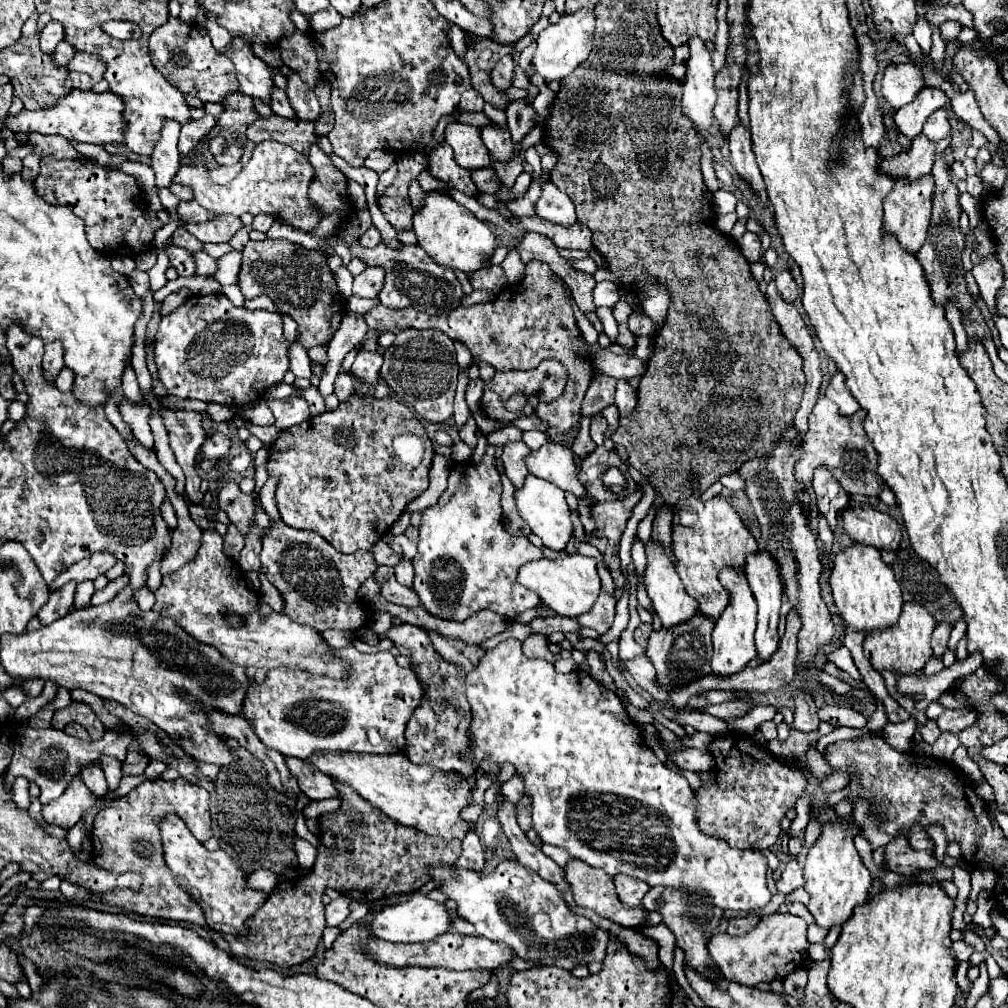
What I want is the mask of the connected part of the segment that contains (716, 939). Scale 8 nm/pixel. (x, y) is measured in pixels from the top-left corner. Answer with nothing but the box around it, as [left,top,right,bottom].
[709,914,809,986]

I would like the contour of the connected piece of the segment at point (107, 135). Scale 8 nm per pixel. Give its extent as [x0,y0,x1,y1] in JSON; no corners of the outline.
[5,90,127,144]

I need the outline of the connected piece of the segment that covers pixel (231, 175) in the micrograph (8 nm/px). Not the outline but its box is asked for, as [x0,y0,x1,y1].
[209,163,240,184]

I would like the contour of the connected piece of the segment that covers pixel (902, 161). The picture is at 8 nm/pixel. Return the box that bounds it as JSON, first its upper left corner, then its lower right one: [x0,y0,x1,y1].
[881,134,951,180]

